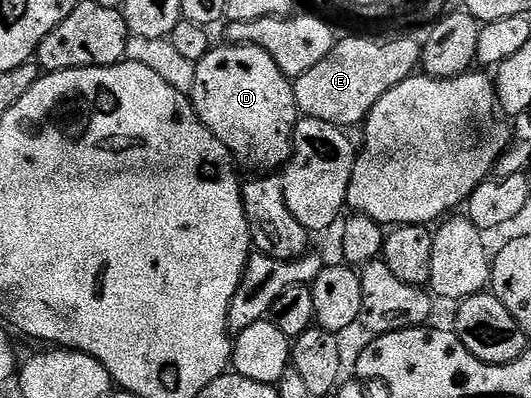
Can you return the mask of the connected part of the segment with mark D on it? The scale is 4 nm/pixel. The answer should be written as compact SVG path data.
M228 43L222 46L222 49L210 48L206 57L197 62L195 87L191 94L193 106L201 122L224 143L230 158L240 168L242 165L245 169L253 169L249 171L257 175L272 174L288 165L293 155L293 132L297 130L299 120L293 81L279 71L275 59L271 59L263 47Z

